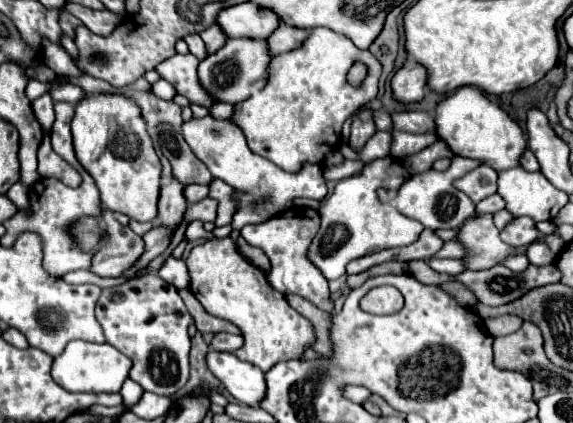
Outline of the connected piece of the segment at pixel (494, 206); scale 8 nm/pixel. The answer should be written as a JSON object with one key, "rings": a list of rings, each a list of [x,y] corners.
{"rings":[[[494,194],[494,196],[490,196],[490,198],[476,204],[476,212],[480,212],[480,214],[482,212],[494,214],[494,212],[500,212],[500,210],[504,210],[504,200],[502,200],[500,194]]]}

